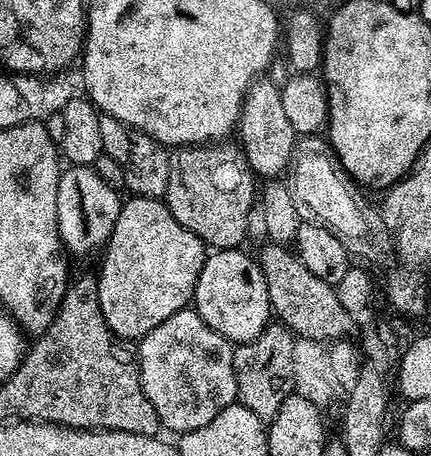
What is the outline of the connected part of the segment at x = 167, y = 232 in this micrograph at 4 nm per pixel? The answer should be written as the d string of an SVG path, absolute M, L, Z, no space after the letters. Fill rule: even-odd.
M132 195L120 204L118 221L114 221L103 255L104 264L98 270L102 317L118 337L139 341L150 329L162 325L166 317L174 317L193 302L206 245L190 229L174 221L174 213L163 199Z

